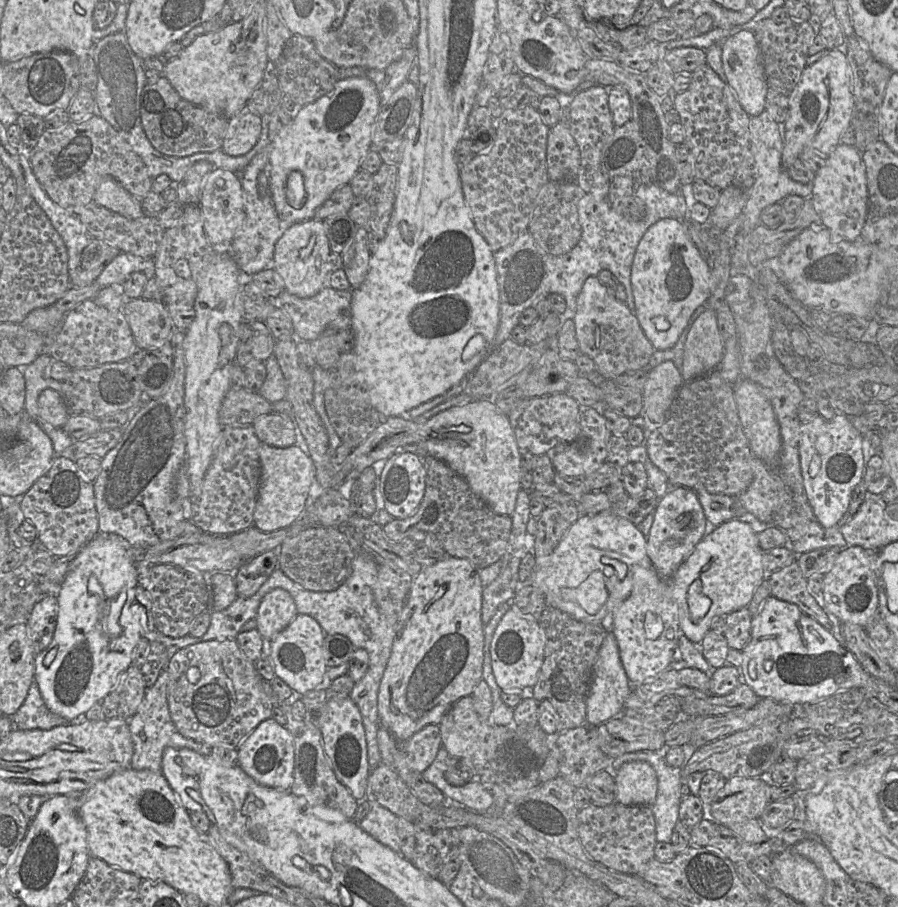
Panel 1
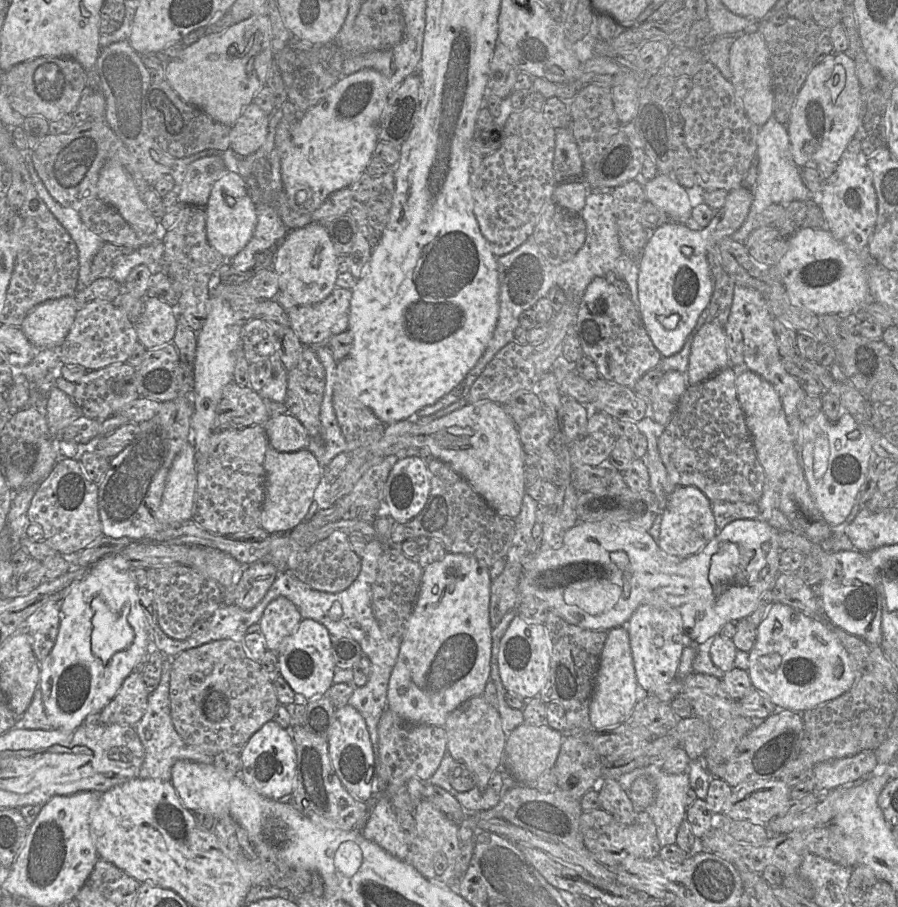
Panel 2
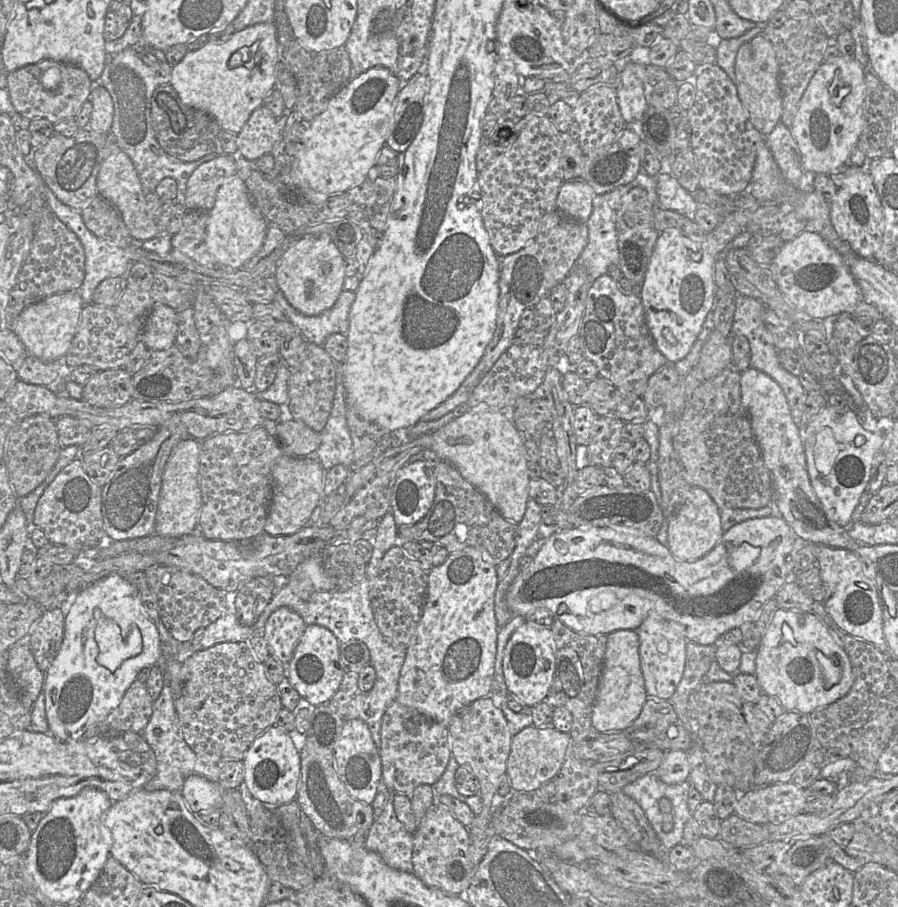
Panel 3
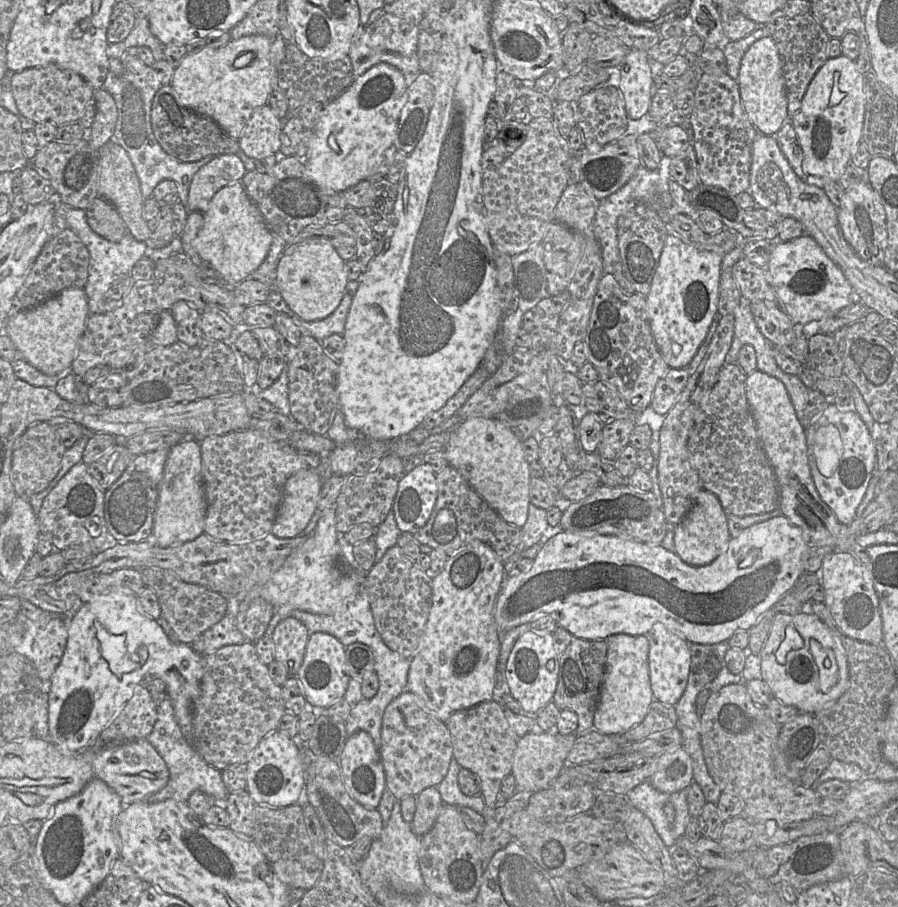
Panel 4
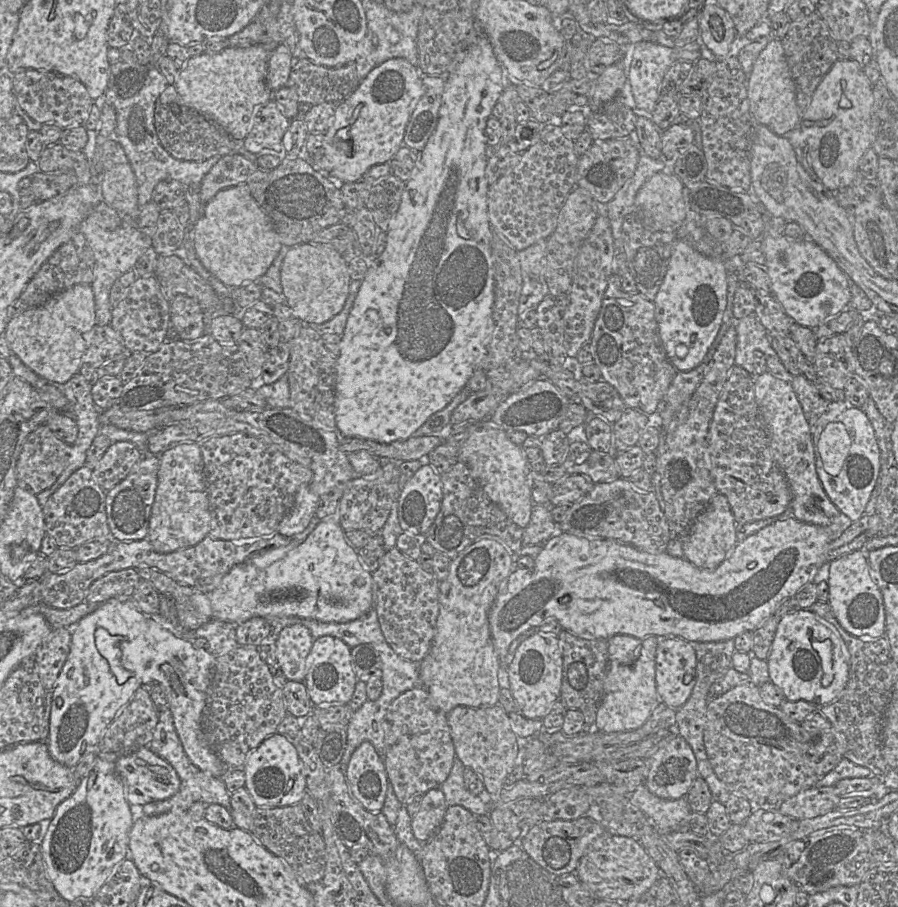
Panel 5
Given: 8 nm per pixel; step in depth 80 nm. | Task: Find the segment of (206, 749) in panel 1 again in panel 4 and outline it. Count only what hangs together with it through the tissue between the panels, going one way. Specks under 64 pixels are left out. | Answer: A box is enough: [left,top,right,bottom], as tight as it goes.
[144,697,229,803]

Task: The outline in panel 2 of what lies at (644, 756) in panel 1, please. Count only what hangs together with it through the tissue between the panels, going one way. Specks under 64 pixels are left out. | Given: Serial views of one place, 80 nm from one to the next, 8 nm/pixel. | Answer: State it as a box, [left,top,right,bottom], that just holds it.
[619,765,690,846]

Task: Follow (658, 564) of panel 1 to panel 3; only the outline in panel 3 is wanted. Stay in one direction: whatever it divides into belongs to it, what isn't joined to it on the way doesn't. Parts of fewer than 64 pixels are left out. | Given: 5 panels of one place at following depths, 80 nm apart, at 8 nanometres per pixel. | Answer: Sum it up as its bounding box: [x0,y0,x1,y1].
[667,487,724,561]

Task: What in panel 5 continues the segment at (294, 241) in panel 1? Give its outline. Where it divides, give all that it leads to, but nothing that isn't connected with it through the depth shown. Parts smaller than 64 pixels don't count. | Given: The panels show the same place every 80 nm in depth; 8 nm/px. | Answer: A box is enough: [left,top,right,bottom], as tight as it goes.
[281,243,351,324]

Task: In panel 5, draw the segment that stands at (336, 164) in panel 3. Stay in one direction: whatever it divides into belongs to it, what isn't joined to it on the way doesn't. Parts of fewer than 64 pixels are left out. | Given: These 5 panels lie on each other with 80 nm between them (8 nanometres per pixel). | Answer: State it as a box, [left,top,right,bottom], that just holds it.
[324,58,429,183]

